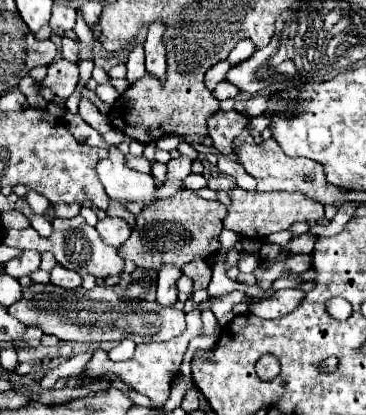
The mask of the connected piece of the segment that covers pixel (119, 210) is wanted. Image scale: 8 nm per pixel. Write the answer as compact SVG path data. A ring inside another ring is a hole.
M110 201L110 207L106 209L106 215L110 217L120 217L120 219L124 219L124 221L128 221L128 225L134 229L134 221L136 221L136 217L132 215L132 213L128 213L126 211L126 207L122 205L122 203L118 203L118 201Z

